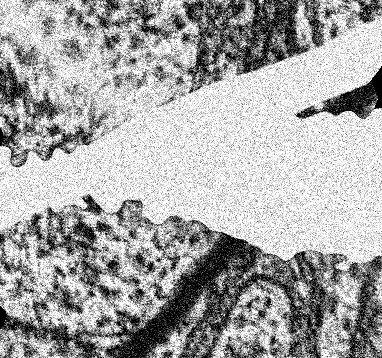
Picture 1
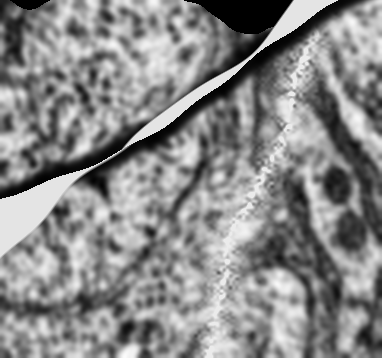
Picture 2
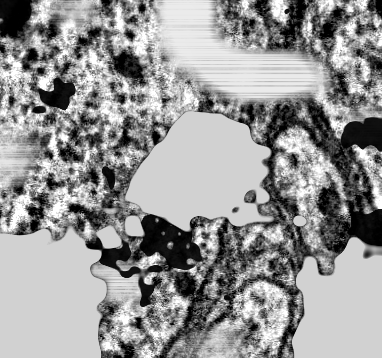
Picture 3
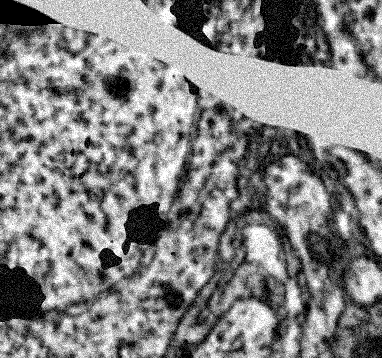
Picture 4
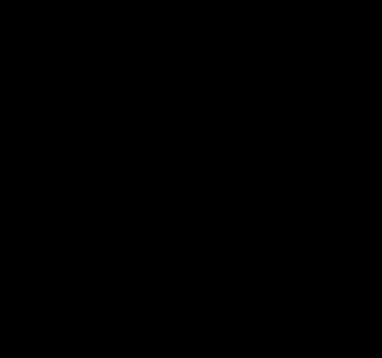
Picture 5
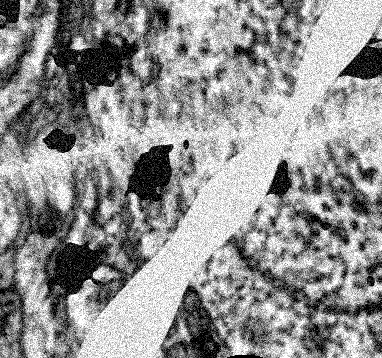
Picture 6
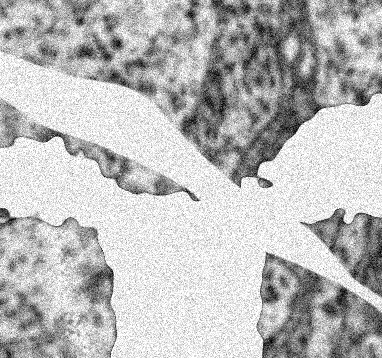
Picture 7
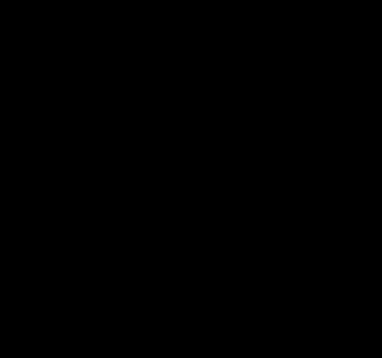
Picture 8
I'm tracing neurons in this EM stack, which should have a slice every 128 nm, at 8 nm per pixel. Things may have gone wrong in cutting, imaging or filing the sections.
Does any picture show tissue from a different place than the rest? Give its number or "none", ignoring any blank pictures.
none

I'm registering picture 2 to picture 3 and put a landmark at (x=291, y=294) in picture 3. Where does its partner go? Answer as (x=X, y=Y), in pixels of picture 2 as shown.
(x=306, y=291)

